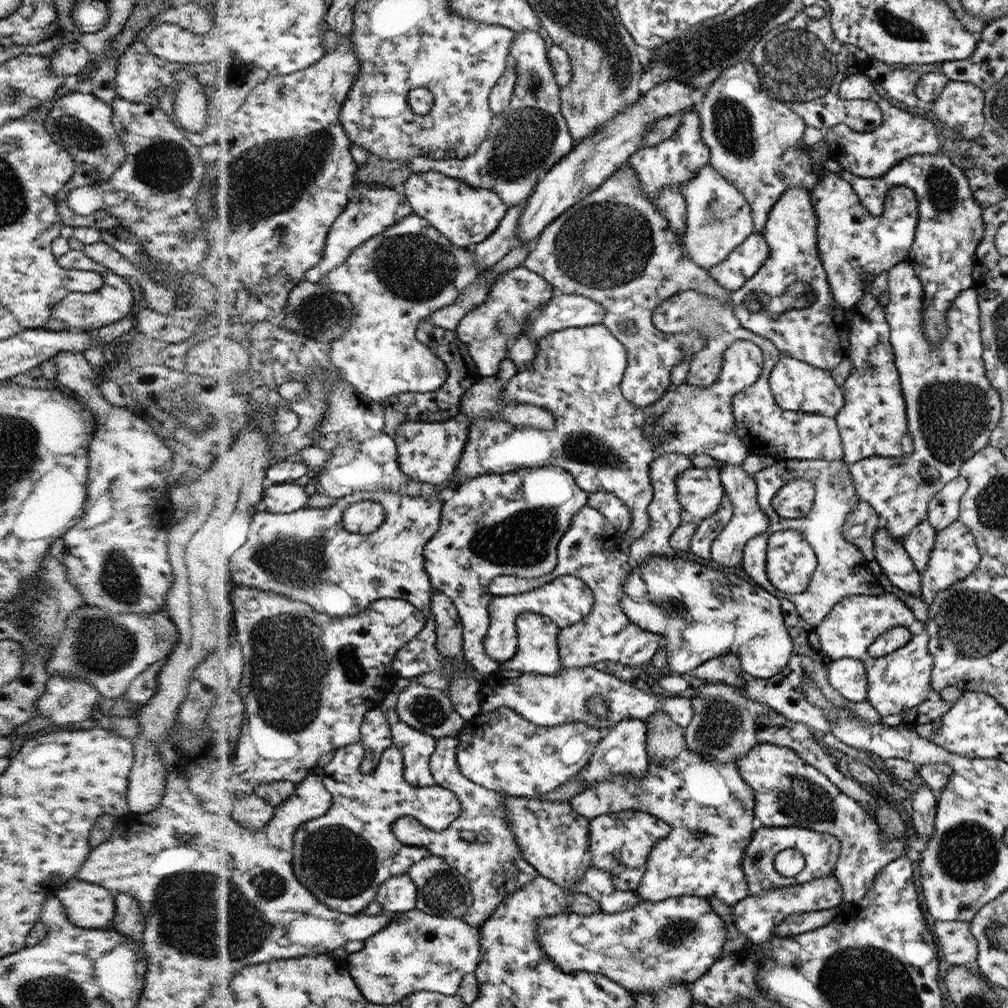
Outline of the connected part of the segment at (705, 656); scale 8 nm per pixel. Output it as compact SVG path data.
M666 555L653 556L630 571L623 589L622 607L625 614L642 629L663 636L667 645L667 662L670 673L682 676L710 659L736 653L744 672L756 678L770 678L784 670L793 654L793 639L785 626L780 600L757 584L750 584L734 576L733 572L720 572Z

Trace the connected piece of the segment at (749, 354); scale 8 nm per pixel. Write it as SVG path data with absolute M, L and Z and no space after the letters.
M604 323L572 327L554 334L548 334L540 340L537 358L531 368L517 373L503 389L503 399L518 404L533 404L549 410L555 418L555 427L550 431L530 429L523 426L516 429L505 420L497 420L487 414L470 424L470 438L457 470L457 482L460 486L468 479L480 475L504 474L524 468L542 466L559 466L573 475L576 483L587 493L606 491L617 495L630 509L631 525L625 534L630 540L640 538L647 533L651 522L648 513L650 501L653 500L654 487L649 477L649 468L653 460L664 453L680 453L688 458L695 454L707 454L716 461L741 466L748 450L738 435L734 433L733 406L731 400L737 392L758 381L764 368L762 349L749 341L735 341L728 350L724 350L722 371L712 386L690 386L671 384L668 393L661 402L650 407L638 407L630 402L621 390L621 380L629 365L628 350L621 340L616 339Z

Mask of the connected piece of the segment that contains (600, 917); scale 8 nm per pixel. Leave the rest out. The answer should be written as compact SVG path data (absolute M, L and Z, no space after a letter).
M686 895L665 898L658 902L641 900L634 908L622 913L580 915L569 911L540 919L538 942L563 971L586 971L606 975L621 983L626 990L642 994L658 994L660 988L679 982L698 981L722 954L726 924L720 916L710 916L712 908L706 897Z

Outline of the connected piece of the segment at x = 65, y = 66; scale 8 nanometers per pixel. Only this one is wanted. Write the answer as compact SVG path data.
M76 41L66 42L62 48L56 50L49 56L51 72L56 76L68 76L87 69L89 52L87 48Z

